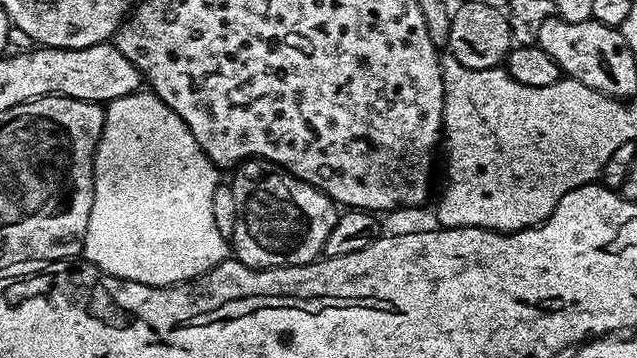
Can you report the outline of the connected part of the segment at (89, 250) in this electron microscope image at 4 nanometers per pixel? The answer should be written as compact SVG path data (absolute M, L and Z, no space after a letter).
M151 91L131 92L129 96L107 101L104 108L104 129L96 147L94 202L90 210L90 222L86 226L83 259L98 266L106 274L118 277L119 280L142 282L155 288L166 288L169 284L182 284L185 280L201 276L203 272L208 272L222 261L229 259L229 241L222 234L218 234L218 226L214 226L214 190L222 183L222 176L216 172L219 172L217 165L213 164L209 156L200 149L194 134L190 134L186 122L182 122L182 118L178 118L178 114L174 114L174 110L170 110L170 106L166 106L157 96L152 95Z

